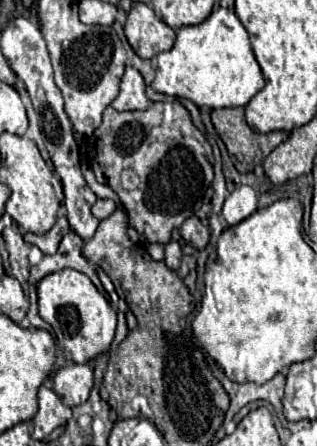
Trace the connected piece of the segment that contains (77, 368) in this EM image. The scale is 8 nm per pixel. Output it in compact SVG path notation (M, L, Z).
M70 363L56 371L54 375L54 391L68 407L76 407L84 403L94 385L94 373L88 365Z

